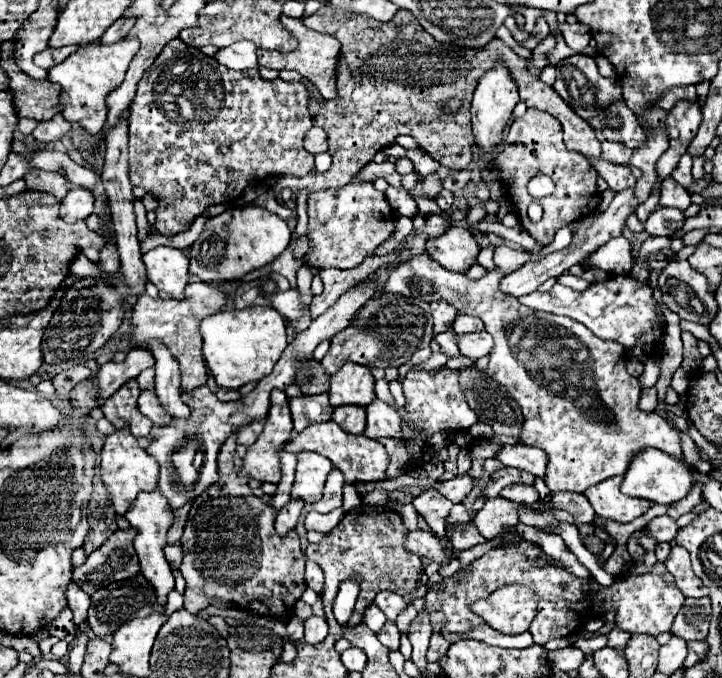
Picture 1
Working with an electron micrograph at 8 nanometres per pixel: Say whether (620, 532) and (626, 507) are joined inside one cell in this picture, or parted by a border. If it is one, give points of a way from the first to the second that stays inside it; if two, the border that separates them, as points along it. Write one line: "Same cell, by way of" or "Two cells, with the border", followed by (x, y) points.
Two cells, with the border (603, 519), (613, 520), (615, 522), (620, 522), (621, 524), (630, 523), (637, 519), (638, 517), (645, 514), (646, 512), (648, 512), (653, 504)

